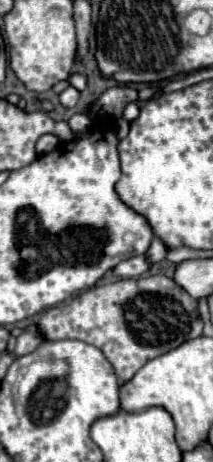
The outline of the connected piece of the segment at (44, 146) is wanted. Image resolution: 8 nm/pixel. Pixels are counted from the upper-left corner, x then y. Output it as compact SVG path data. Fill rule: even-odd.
M44 134L38 142L36 142L36 152L38 154L48 154L48 152L52 152L56 146L58 146L58 138L56 138L56 134Z

